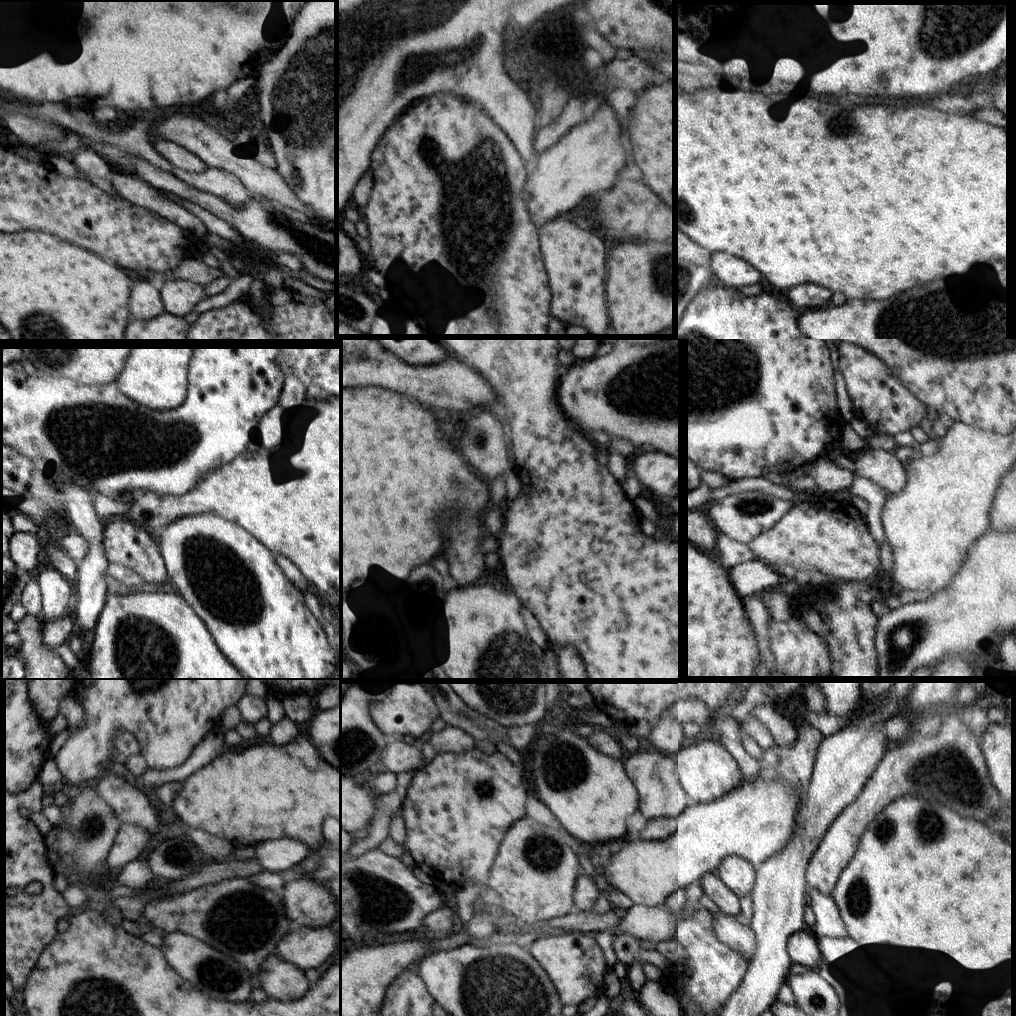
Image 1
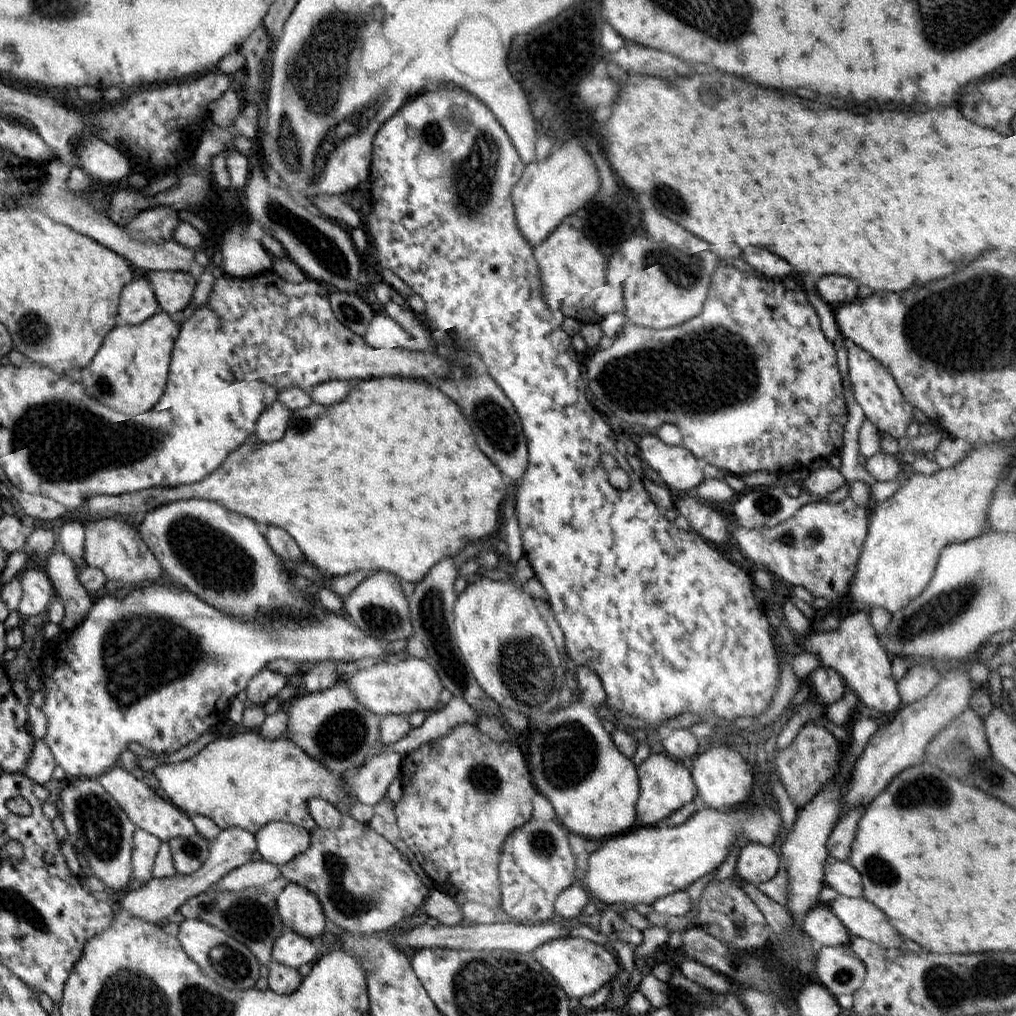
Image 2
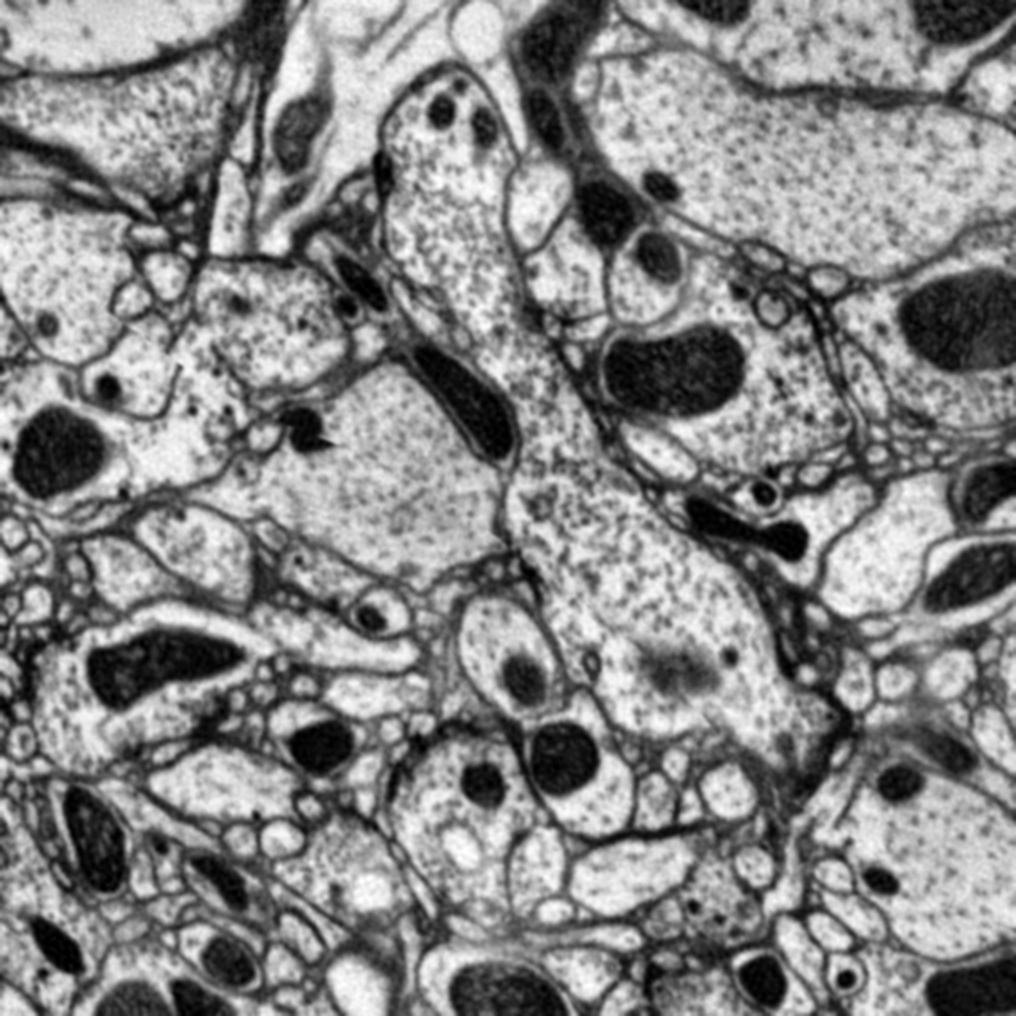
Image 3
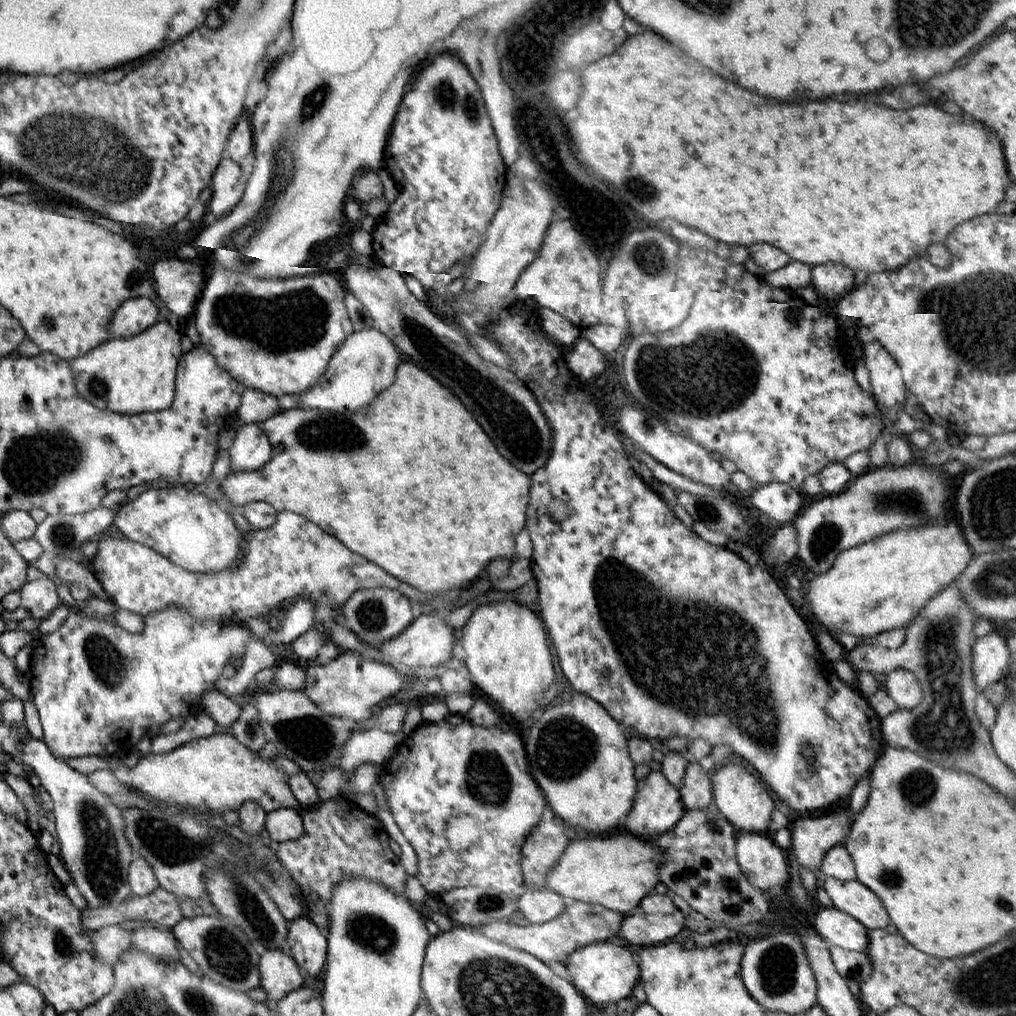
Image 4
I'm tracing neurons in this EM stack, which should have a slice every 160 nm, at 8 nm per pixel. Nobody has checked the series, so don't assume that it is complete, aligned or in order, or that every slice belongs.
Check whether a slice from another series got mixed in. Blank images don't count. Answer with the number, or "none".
none

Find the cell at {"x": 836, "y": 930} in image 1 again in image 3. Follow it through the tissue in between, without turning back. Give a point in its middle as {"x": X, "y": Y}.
{"x": 833, "y": 873}

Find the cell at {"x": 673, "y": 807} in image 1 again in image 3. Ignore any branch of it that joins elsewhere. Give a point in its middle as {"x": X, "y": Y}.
{"x": 656, "y": 808}

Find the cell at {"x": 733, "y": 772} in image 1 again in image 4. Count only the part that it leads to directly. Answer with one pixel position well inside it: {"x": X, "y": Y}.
{"x": 743, "y": 800}

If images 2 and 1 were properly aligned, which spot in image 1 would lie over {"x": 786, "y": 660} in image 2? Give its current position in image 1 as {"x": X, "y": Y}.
{"x": 793, "y": 655}

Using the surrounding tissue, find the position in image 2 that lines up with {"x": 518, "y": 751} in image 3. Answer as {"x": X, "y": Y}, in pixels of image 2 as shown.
{"x": 519, "y": 743}

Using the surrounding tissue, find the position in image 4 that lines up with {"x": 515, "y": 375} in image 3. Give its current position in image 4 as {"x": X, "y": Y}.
{"x": 533, "y": 381}

